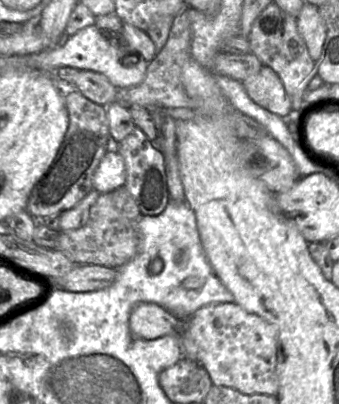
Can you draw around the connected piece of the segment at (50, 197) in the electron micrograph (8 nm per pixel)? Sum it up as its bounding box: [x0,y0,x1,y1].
[26,89,110,219]

